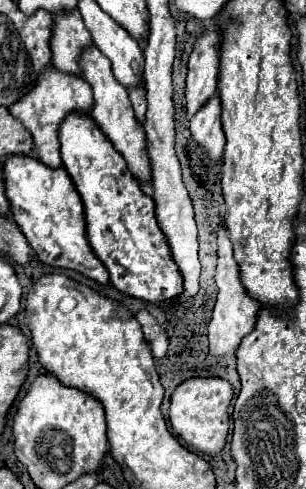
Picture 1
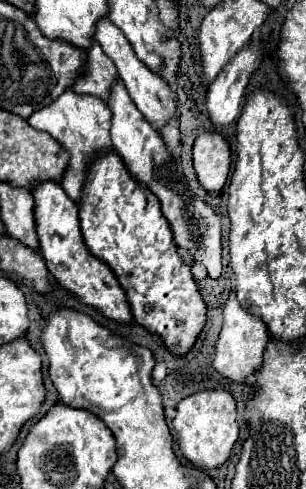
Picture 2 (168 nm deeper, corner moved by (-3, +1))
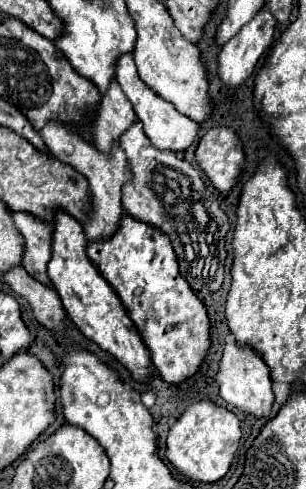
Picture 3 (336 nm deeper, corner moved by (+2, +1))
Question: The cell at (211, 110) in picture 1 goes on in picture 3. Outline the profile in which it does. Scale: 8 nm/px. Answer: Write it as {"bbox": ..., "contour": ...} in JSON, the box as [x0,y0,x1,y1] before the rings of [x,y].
{"bbox":[219,7,277,85],"contour":[[[263,7],[247,27],[241,27],[239,35],[223,45],[219,55],[219,77],[225,85],[239,85],[253,73],[261,53],[273,43],[275,25],[277,19]]]}

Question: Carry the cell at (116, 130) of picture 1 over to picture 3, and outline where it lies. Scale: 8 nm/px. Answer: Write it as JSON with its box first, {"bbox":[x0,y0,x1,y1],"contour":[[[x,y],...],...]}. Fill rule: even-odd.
{"bbox":[121,121,229,293],"contour":[[[139,121],[121,135],[121,147],[133,171],[133,181],[129,181],[123,187],[125,213],[133,215],[133,219],[155,225],[155,229],[159,229],[171,239],[171,245],[179,259],[181,275],[191,285],[193,291],[197,293],[219,291],[225,281],[229,219],[225,211],[221,211],[213,193],[209,191],[211,187],[209,185],[205,187],[201,173],[189,161],[179,159],[171,151],[155,149],[145,137]],[[193,209],[197,211],[195,215]]]}

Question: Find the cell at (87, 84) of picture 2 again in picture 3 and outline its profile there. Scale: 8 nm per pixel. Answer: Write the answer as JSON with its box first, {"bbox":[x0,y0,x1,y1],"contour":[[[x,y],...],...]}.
{"bbox":[89,81,137,153],"contour":[[[113,81],[107,93],[103,95],[97,113],[89,121],[95,147],[103,153],[111,151],[113,143],[119,141],[119,137],[127,127],[131,127],[131,123],[137,123],[137,115],[131,103],[125,99],[119,83]]]}

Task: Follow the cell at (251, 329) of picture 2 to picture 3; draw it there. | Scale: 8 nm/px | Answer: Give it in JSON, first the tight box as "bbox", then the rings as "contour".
{"bbox":[217,337,275,417],"contour":[[[227,337],[225,353],[223,353],[223,359],[219,363],[217,383],[219,383],[221,397],[225,403],[229,403],[229,405],[233,405],[245,413],[251,413],[255,417],[269,417],[271,415],[275,395],[271,389],[269,367],[265,365],[265,361],[255,351],[239,347],[233,337]]]}

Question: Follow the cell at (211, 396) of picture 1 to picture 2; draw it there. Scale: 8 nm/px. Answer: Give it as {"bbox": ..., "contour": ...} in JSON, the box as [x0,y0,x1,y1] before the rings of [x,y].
{"bbox":[172,389,238,469],"contour":[[[206,389],[194,395],[184,397],[176,407],[176,417],[172,427],[178,435],[178,445],[184,457],[196,465],[214,469],[220,467],[228,457],[238,439],[238,423],[236,423],[236,401],[230,391],[224,389]]]}

